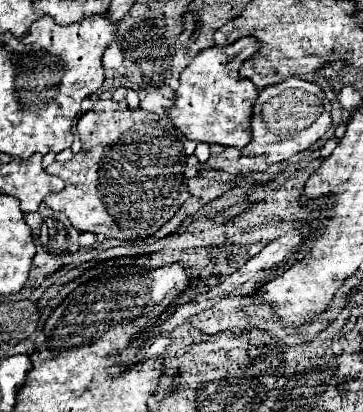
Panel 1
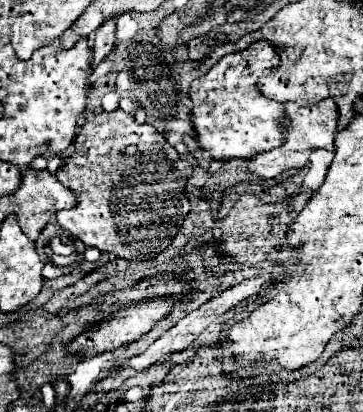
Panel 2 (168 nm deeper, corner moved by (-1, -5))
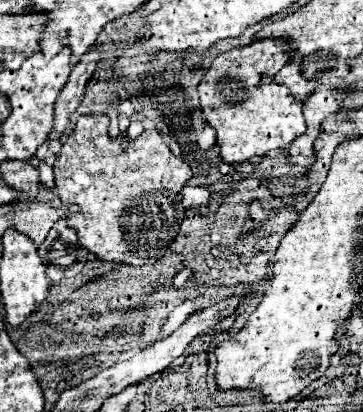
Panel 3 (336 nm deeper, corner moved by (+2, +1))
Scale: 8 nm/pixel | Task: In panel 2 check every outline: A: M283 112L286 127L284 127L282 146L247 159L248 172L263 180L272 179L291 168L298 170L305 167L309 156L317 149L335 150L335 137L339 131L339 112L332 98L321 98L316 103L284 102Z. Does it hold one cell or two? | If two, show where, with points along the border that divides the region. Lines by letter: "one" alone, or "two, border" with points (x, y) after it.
A: one

